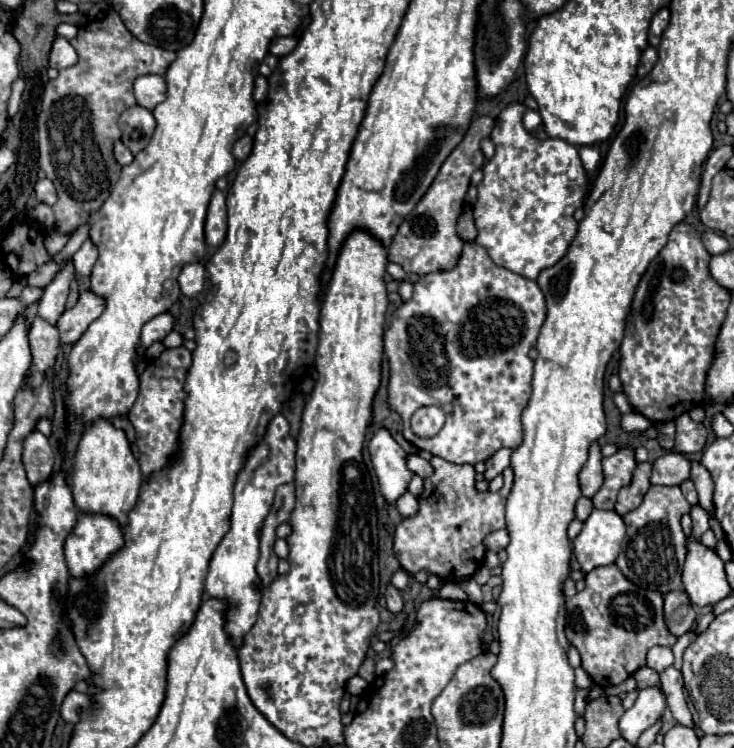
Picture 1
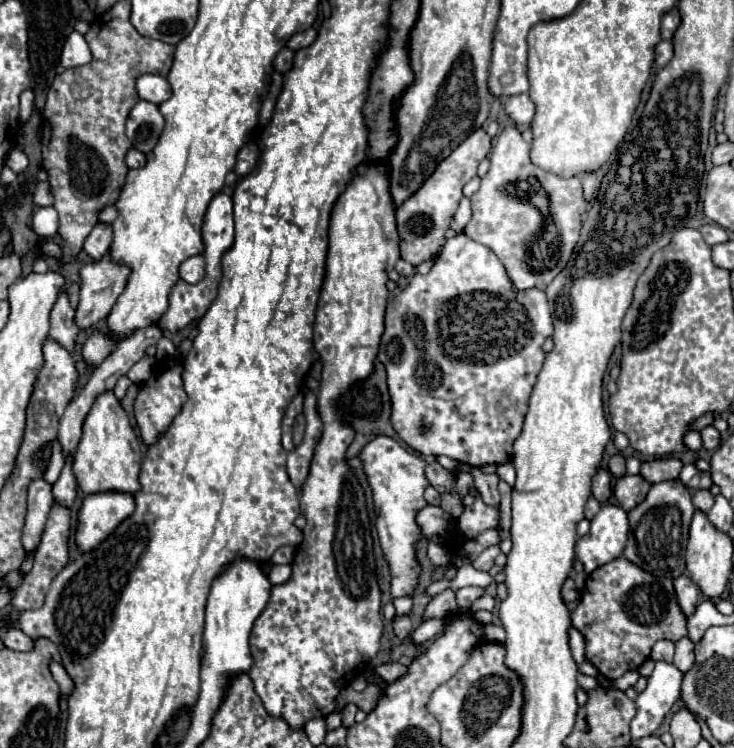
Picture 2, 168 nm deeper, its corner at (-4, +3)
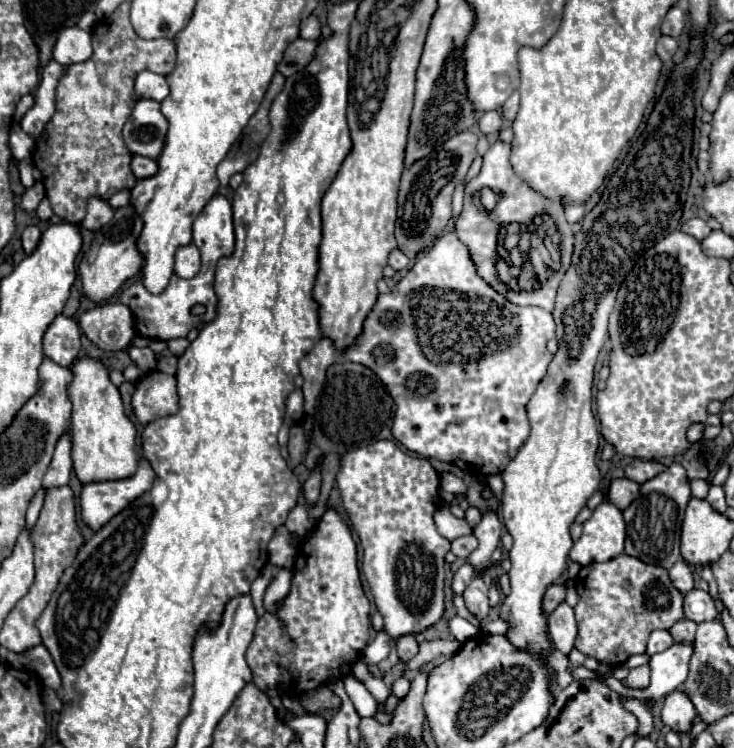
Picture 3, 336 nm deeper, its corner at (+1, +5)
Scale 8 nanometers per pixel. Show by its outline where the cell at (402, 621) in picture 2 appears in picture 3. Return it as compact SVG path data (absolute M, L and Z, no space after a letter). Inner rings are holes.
M407 635L407 637L401 637L401 639L397 641L395 649L397 649L399 659L409 661L409 659L413 659L413 657L419 653L419 643L415 641L413 635Z

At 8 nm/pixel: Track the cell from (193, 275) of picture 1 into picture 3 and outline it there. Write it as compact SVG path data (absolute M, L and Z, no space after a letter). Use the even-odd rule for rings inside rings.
M189 243L185 247L179 247L175 253L175 273L183 279L191 279L197 275L201 267L201 259L199 259L199 249Z

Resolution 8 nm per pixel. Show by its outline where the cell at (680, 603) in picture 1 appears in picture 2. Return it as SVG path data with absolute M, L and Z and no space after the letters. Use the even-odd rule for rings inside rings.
M682 575L674 581L674 589L676 589L676 597L680 603L680 609L686 617L692 615L692 611L696 611L698 601L700 601L700 591L698 587L692 583L692 579L688 575Z

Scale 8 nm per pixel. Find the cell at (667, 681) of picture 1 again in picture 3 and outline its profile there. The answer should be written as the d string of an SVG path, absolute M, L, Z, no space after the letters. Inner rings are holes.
M685 617L685 619L677 621L677 623L669 629L669 633L673 635L675 641L693 641L693 639L695 639L695 629L697 629L697 623Z

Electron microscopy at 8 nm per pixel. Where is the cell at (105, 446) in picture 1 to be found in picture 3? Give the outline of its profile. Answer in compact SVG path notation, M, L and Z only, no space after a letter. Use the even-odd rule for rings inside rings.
M81 357L71 365L71 385L67 387L69 399L73 403L71 413L71 459L73 469L81 483L109 481L131 477L137 469L135 453L135 425L123 411L123 401L119 389L111 383L107 367L95 357Z

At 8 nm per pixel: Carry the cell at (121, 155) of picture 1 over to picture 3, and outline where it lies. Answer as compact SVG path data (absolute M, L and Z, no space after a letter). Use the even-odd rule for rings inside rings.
M135 155L133 161L131 161L131 169L133 169L133 173L135 173L137 179L147 179L147 177L153 177L159 167L157 167L157 161L155 159Z

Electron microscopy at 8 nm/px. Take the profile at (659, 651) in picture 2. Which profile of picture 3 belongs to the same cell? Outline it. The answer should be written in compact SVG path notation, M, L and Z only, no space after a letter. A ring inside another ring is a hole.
M657 629L651 633L649 637L649 645L647 645L647 655L655 655L659 651L665 651L667 647L673 645L673 637L669 631L665 629Z

